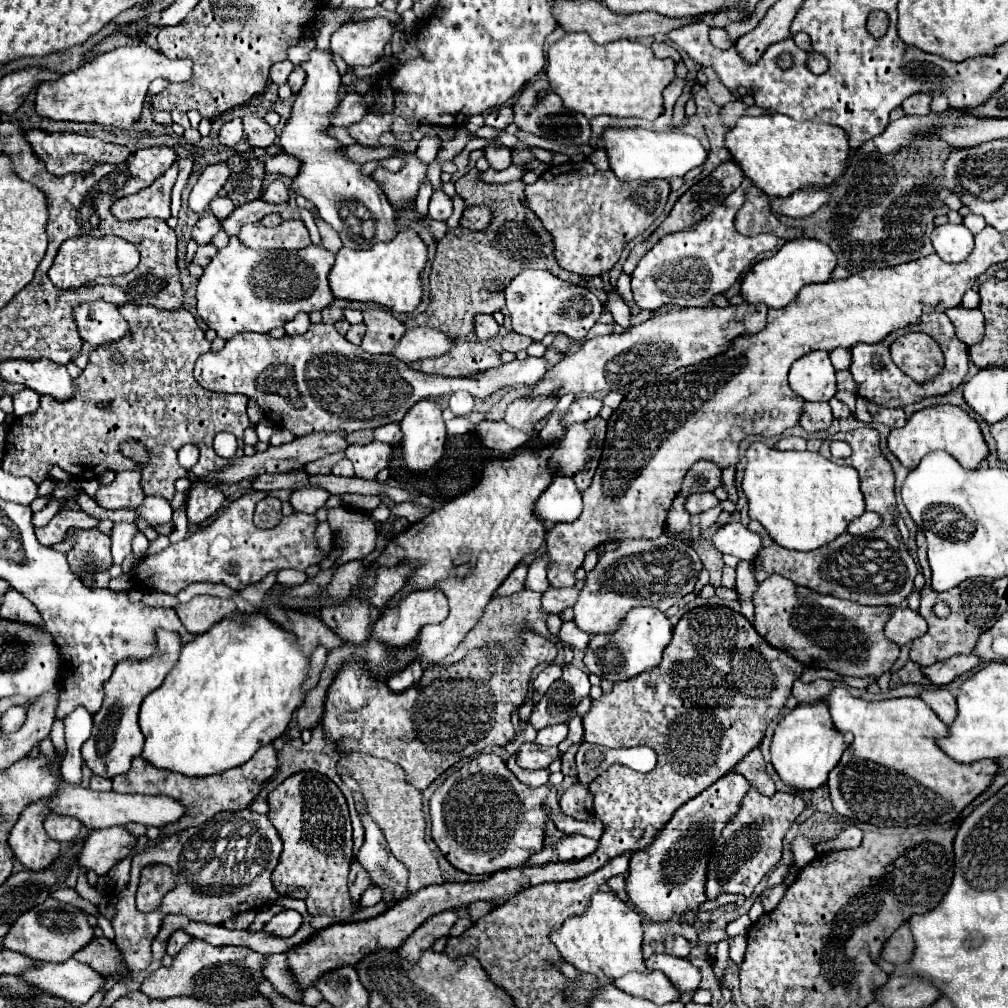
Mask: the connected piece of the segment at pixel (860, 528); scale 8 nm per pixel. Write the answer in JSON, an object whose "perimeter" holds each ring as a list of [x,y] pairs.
{"perimeter":[[[864,512],[858,520],[854,520],[848,526],[848,532],[850,534],[866,534],[866,532],[872,532],[874,528],[880,528],[880,522],[882,522],[880,514],[876,514],[876,512]]]}

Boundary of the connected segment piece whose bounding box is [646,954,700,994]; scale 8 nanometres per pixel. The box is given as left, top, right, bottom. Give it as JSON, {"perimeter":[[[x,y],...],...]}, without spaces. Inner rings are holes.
{"perimeter":[[[652,954],[646,960],[646,966],[650,970],[662,970],[672,980],[672,984],[678,986],[682,994],[698,990],[700,986],[700,970],[686,958],[676,958],[668,954]]]}

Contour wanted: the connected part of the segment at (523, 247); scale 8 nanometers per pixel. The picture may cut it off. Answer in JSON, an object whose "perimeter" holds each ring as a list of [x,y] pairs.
{"perimeter":[[[472,168],[466,176],[456,182],[456,192],[466,200],[466,206],[490,206],[494,220],[484,232],[470,232],[464,228],[464,238],[442,238],[436,246],[436,258],[430,274],[430,296],[432,302],[426,312],[408,318],[406,328],[432,326],[446,332],[452,340],[456,336],[468,336],[474,328],[472,316],[476,312],[500,312],[502,292],[488,292],[488,284],[500,280],[508,284],[524,268],[542,268],[576,286],[584,288],[604,288],[602,278],[582,278],[578,274],[566,272],[556,264],[552,236],[546,232],[542,222],[524,204],[524,182],[514,180],[508,184],[484,184],[478,180],[478,170]]]}

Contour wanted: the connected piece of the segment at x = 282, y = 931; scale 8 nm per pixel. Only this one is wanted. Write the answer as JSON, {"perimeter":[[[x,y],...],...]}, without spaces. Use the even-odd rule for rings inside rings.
{"perimeter":[[[284,910],[280,914],[276,914],[270,924],[266,924],[264,932],[280,936],[280,938],[290,938],[292,934],[296,934],[296,930],[302,924],[302,916],[296,910]]]}

